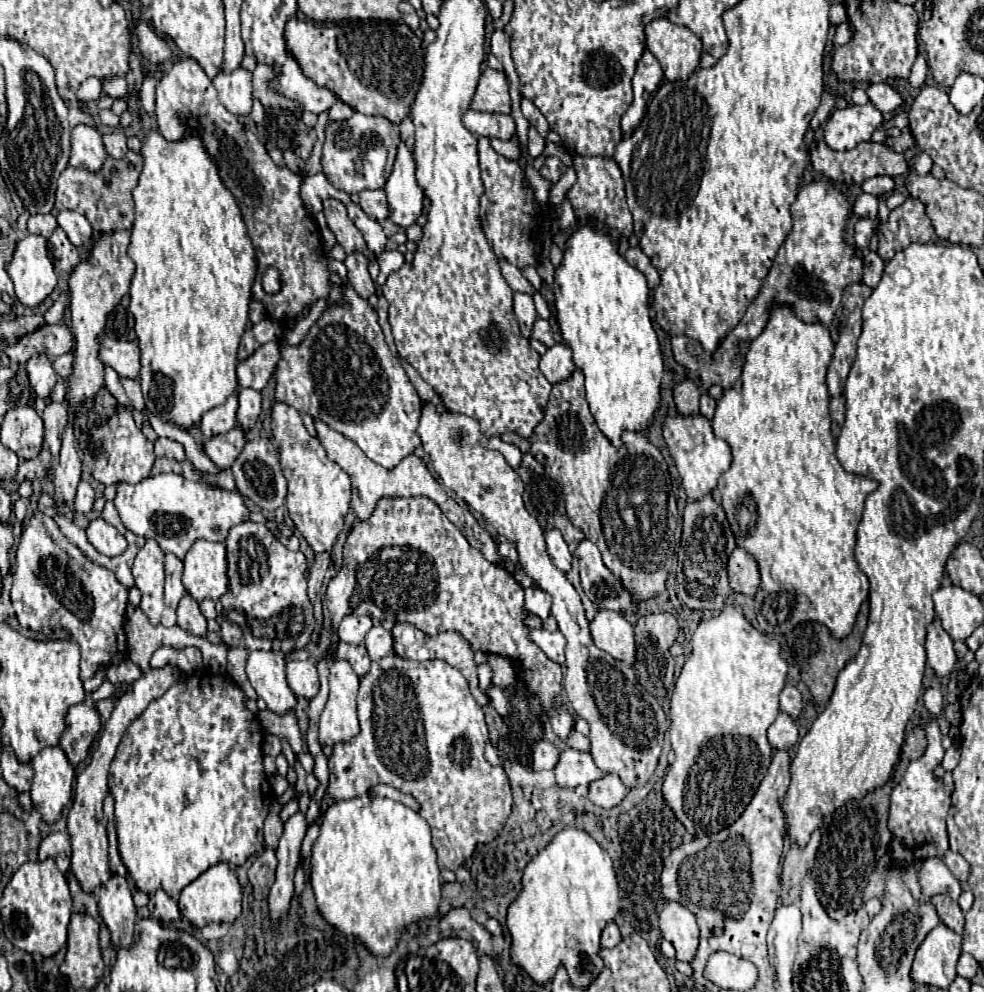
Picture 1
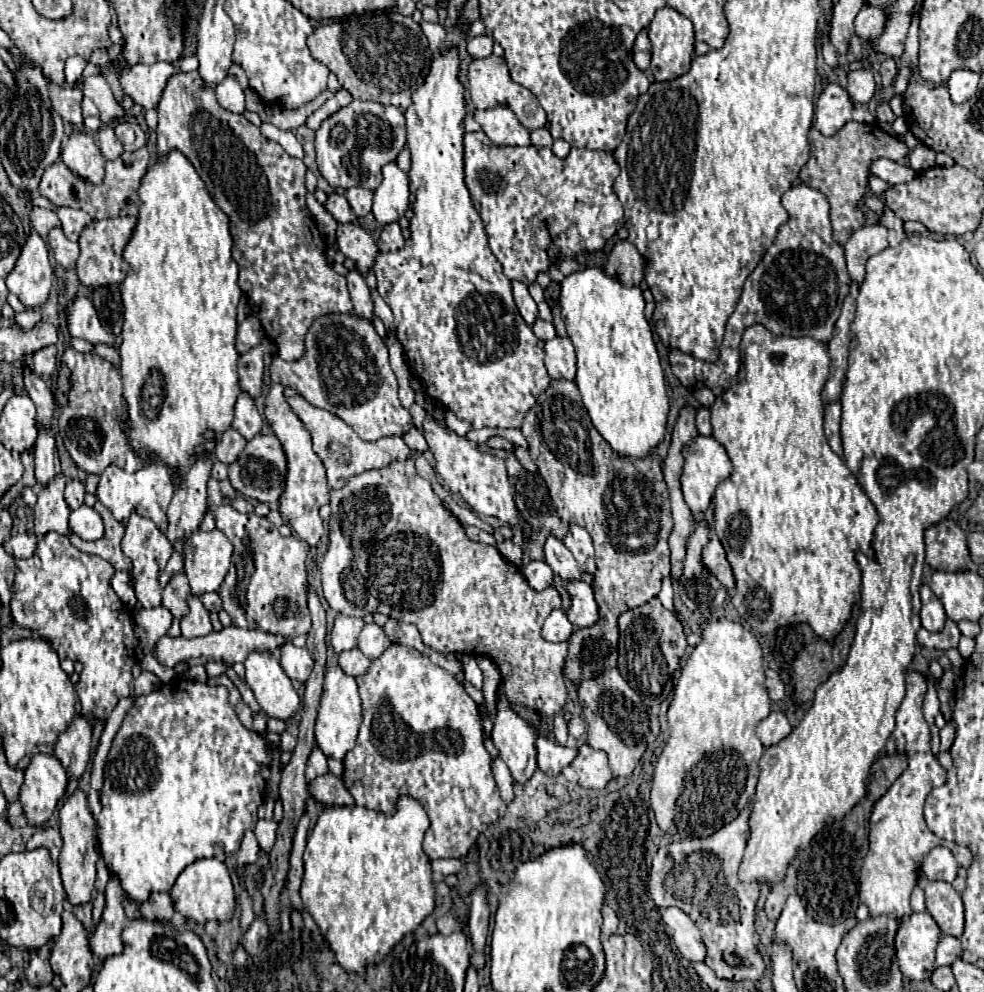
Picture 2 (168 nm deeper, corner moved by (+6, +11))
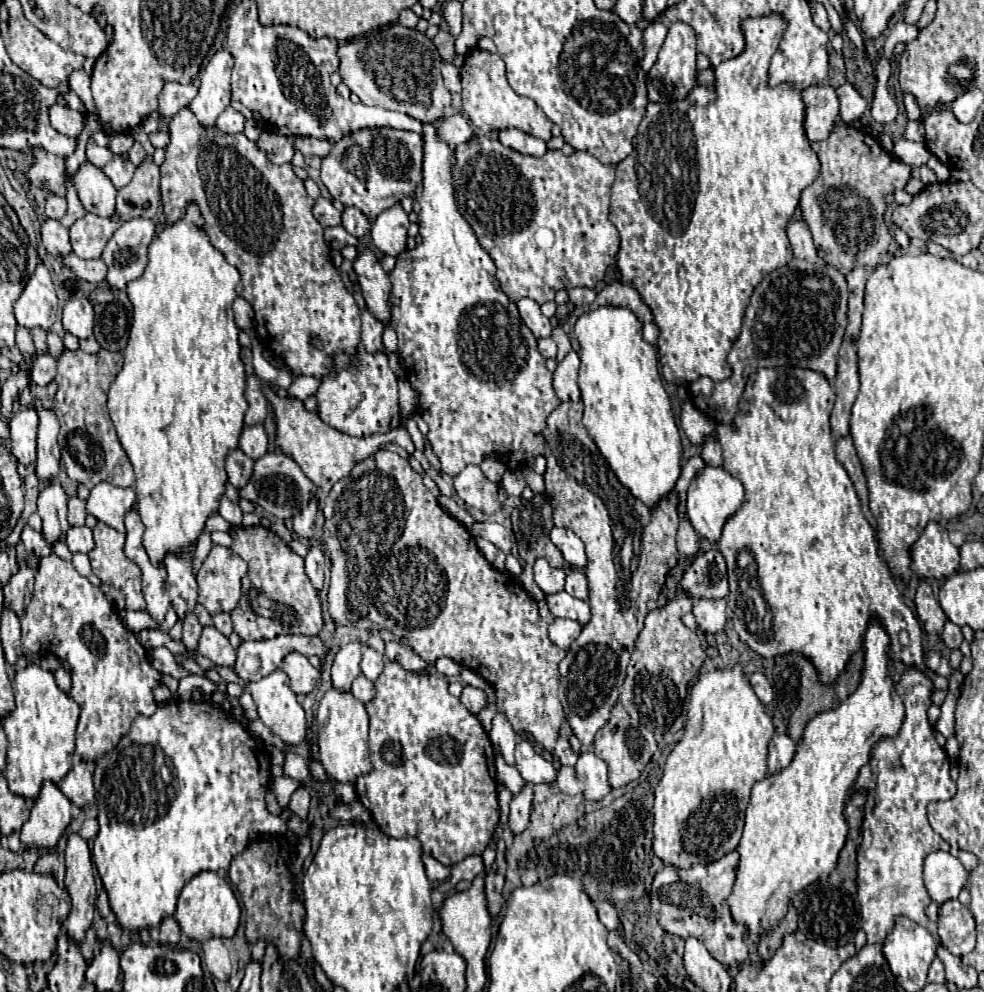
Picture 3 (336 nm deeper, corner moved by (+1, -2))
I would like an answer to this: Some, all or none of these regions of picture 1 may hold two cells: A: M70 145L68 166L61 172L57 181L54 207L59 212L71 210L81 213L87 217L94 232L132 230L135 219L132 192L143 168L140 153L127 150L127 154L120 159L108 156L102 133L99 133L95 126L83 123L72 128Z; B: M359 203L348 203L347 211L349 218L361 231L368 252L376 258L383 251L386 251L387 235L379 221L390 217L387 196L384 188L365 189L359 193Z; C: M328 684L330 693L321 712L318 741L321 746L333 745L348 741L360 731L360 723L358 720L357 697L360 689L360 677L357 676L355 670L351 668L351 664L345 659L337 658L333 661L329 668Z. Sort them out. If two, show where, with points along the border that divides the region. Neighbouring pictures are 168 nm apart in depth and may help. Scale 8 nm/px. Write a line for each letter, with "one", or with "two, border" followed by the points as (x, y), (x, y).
A: two, border (107, 155), (97, 169), (88, 169), (74, 165), (68, 166)
B: two, border (359, 203), (358, 205), (369, 216), (378, 221)
C: one

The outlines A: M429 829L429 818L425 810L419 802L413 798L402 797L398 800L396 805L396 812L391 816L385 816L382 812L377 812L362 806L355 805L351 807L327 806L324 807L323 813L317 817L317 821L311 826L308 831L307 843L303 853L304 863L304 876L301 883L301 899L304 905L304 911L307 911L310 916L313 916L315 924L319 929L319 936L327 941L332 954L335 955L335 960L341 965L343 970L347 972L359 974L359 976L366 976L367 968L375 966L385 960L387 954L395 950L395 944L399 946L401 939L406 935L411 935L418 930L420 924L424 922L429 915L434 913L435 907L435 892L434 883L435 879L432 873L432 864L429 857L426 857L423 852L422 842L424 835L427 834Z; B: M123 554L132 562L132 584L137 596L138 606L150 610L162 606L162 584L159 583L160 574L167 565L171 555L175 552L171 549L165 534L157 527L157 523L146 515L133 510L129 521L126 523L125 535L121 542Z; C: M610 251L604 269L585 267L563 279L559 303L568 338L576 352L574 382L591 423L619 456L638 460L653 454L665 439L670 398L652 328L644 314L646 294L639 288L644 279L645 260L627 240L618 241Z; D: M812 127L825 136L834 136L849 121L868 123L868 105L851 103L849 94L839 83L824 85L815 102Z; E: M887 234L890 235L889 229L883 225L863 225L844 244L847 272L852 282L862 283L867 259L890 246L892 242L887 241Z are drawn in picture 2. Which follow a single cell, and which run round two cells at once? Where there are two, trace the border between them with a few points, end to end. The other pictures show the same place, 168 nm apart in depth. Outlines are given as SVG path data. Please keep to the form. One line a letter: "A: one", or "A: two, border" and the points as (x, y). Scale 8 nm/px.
A: one
B: one
C: two, border (604, 268), (609, 275), (615, 277), (626, 286), (636, 285), (638, 287)
D: one
E: one

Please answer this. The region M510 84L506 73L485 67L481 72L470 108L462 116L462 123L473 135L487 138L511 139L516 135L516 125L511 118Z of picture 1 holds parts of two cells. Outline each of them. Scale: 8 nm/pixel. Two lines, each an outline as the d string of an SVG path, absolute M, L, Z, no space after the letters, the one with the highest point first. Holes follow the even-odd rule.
M485 67L481 72L470 108L489 113L511 112L510 84L506 73Z
M469 108L462 116L462 123L476 136L507 140L516 135L516 125L511 114L474 111Z

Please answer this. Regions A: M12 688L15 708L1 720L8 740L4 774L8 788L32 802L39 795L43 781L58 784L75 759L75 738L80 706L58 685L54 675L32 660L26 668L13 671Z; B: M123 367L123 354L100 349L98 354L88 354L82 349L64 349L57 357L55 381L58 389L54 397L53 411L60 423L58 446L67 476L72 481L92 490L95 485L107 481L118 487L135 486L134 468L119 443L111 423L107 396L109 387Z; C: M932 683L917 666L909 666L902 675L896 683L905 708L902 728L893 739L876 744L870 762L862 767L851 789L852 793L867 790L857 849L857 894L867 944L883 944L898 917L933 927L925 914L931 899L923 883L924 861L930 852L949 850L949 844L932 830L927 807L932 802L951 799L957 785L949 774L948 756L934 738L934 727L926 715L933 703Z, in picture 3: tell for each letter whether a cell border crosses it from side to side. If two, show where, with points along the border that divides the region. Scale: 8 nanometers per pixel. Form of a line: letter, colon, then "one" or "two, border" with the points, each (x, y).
A: one
B: one
C: one

